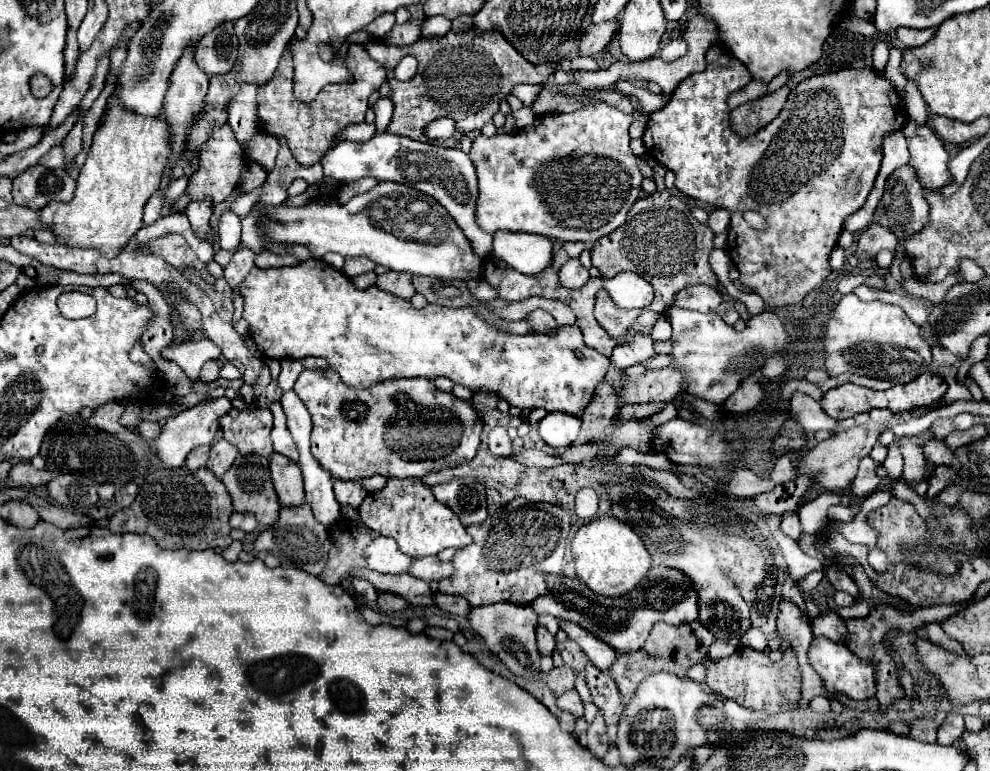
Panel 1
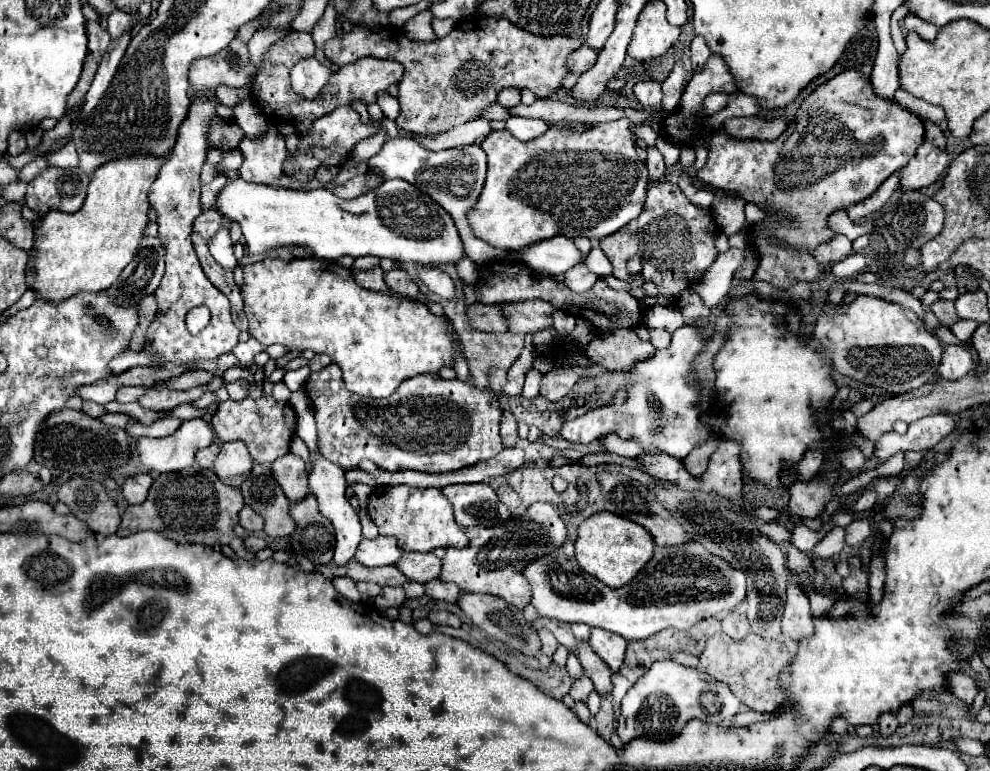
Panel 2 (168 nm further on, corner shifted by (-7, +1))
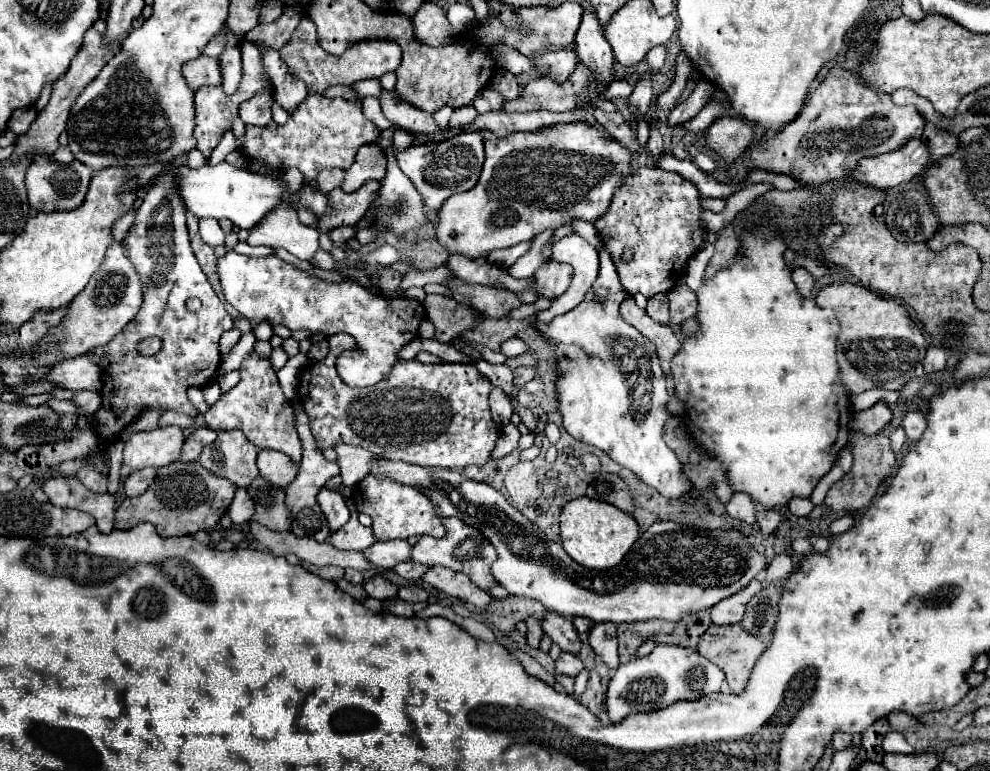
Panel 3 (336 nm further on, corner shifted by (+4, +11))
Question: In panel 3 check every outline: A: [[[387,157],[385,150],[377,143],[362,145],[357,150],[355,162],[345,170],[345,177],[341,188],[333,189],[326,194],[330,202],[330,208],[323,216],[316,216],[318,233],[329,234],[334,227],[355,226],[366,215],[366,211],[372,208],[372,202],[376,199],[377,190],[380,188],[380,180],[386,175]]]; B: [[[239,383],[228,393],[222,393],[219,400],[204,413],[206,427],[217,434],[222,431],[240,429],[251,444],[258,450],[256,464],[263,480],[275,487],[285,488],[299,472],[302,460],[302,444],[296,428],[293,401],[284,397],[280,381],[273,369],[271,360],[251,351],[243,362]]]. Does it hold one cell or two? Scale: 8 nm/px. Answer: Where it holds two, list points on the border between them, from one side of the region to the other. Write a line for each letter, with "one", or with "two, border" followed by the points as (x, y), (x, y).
A: two, border (379, 180), (369, 179), (352, 192), (344, 192), (342, 188)
B: two, border (258, 450), (269, 448), (284, 452), (298, 466)

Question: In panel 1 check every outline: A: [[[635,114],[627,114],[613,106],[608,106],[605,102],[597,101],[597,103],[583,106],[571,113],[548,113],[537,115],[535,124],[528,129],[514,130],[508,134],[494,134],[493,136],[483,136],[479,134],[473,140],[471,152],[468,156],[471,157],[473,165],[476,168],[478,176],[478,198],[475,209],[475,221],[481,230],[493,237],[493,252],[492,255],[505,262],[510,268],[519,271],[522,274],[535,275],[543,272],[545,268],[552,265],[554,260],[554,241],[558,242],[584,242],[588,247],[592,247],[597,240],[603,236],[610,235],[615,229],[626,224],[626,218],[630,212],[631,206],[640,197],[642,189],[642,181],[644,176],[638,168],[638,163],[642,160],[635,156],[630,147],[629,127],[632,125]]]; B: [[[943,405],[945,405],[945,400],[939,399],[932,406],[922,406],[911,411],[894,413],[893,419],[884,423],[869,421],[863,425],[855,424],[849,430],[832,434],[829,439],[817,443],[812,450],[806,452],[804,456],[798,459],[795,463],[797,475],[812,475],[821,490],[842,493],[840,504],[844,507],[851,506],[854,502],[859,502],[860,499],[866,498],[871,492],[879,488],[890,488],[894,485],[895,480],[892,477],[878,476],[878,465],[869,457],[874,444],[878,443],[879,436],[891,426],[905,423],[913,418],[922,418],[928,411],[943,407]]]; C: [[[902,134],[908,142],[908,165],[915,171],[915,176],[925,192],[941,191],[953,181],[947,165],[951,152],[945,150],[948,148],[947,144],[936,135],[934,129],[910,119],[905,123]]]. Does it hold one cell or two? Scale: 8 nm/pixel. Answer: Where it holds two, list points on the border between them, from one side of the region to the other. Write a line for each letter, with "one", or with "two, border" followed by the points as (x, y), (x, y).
A: two, border (493, 237), (499, 230), (503, 230), (539, 233), (547, 235), (554, 240)
B: two, border (868, 456), (866, 455), (859, 462), (856, 474), (849, 488), (843, 494)
C: one

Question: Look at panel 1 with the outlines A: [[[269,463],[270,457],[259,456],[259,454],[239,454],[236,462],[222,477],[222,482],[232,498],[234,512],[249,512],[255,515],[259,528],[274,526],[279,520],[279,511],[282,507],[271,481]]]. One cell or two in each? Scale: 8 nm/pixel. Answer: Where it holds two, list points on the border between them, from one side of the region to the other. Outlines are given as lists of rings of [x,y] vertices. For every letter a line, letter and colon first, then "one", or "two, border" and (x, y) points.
A: one

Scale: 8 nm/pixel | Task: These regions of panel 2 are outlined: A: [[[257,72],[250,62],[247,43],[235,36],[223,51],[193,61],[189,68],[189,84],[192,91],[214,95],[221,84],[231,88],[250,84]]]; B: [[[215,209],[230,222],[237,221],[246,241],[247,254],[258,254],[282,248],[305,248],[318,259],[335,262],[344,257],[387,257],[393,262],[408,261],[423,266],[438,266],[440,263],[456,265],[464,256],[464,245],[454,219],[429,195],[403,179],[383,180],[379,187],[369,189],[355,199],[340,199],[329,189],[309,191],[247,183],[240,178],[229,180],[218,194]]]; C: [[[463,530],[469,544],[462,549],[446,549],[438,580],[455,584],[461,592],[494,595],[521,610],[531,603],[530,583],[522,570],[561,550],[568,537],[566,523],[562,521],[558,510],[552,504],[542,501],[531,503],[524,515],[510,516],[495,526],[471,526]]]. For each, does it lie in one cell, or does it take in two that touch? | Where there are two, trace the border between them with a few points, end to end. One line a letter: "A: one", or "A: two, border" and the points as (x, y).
A: one
B: one
C: one

